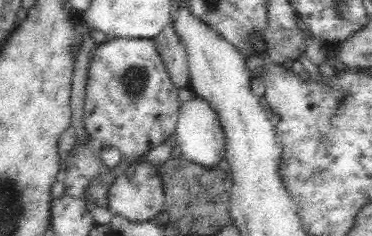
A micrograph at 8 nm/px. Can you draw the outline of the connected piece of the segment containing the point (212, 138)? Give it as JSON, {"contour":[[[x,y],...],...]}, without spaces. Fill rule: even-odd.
{"contour":[[[193,95],[192,100],[183,102],[178,111],[175,137],[180,146],[181,156],[190,162],[203,167],[214,168],[225,156],[225,136],[222,125],[219,123],[216,112],[202,98]]]}

